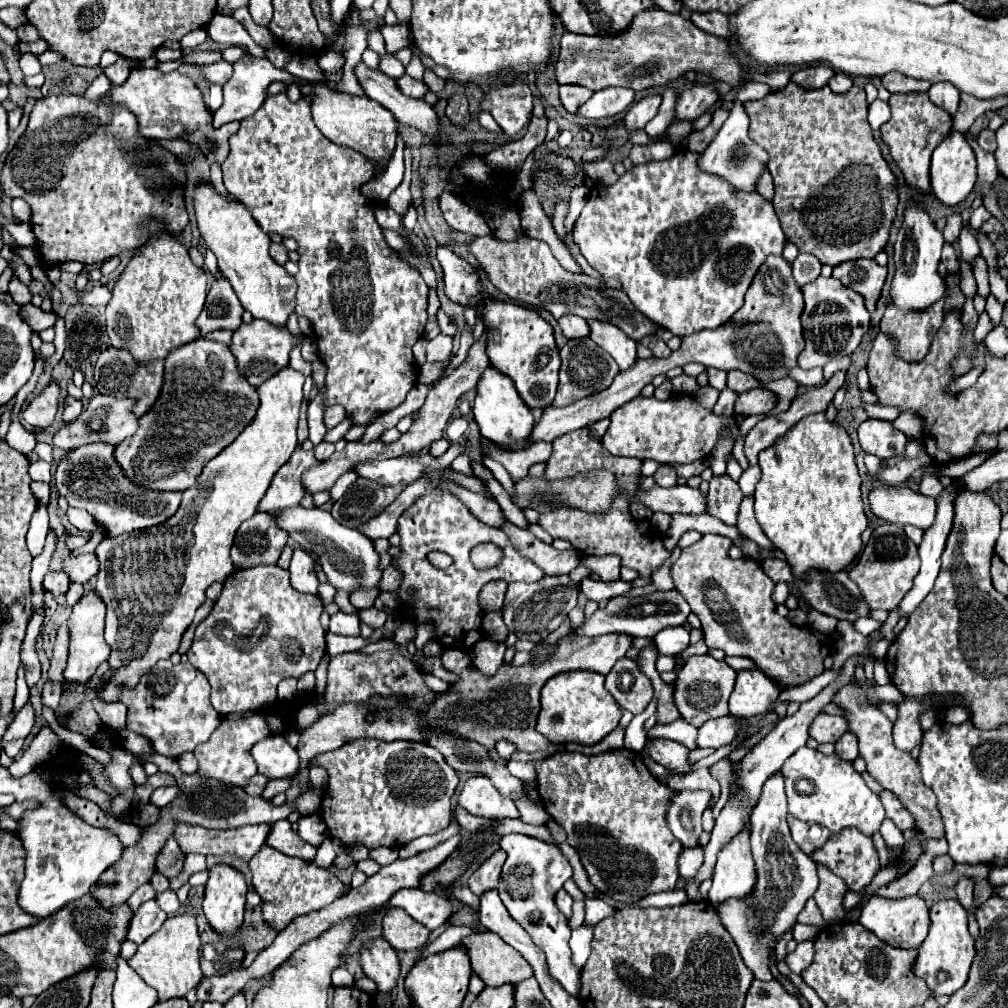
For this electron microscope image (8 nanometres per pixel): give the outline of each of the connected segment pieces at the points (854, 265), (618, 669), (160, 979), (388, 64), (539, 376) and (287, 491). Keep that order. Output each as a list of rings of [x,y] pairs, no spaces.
[[[860,258],[856,262],[844,262],[834,268],[832,276],[840,280],[844,286],[862,294],[866,300],[868,312],[874,312],[876,302],[880,298],[880,290],[884,286],[888,270],[878,266],[874,260]]]
[[[620,658],[610,670],[606,676],[606,690],[632,714],[640,714],[654,694],[650,678],[640,670],[638,662],[630,658]]]
[[[178,914],[170,916],[164,926],[144,942],[144,946],[138,946],[138,952],[134,958],[128,960],[128,964],[136,970],[136,974],[152,988],[156,988],[160,1000],[168,998],[182,998],[188,990],[200,984],[202,970],[200,970],[200,934],[196,928],[196,916],[194,914]]]
[[[384,54],[384,56],[380,56],[378,68],[380,68],[384,74],[392,76],[392,78],[398,78],[400,74],[404,74],[404,66],[402,66],[402,62],[400,62],[394,54],[388,54],[388,56]]]
[[[482,298],[482,318],[486,326],[486,354],[490,358],[490,366],[508,376],[520,398],[528,408],[546,408],[552,404],[558,388],[558,368],[560,356],[554,342],[552,326],[542,320],[534,310],[502,302]]]
[[[296,448],[290,460],[272,478],[270,488],[260,500],[256,512],[272,512],[272,510],[282,510],[284,506],[298,506],[304,496],[304,488],[300,486],[300,474],[314,464],[320,462],[314,458],[312,450],[306,452],[302,448]]]

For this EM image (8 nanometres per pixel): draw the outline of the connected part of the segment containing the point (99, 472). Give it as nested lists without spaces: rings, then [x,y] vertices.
[[[92,442],[72,448],[56,462],[54,474],[60,496],[64,496],[72,508],[86,510],[94,522],[104,528],[106,538],[162,524],[176,512],[182,498],[182,492],[148,490],[128,480],[114,458],[114,448],[114,444],[106,442]]]

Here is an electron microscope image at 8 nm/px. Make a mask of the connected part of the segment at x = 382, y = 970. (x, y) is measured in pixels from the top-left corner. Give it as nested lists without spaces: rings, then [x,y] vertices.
[[[370,940],[360,952],[360,964],[380,992],[390,992],[400,976],[400,960],[396,950],[386,940]]]

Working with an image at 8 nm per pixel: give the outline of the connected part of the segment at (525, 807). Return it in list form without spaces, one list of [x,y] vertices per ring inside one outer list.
[[[517,798],[514,802],[521,813],[520,819],[527,824],[539,826],[546,824],[550,818],[543,805],[532,804],[525,798]]]

